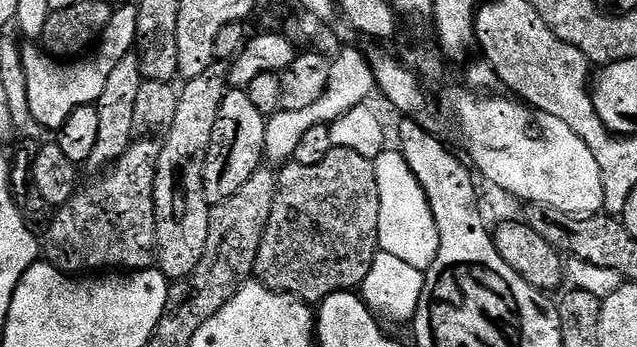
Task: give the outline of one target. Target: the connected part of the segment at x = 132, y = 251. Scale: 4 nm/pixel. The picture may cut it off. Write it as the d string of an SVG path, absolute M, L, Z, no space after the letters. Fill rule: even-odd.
M153 141L142 143L145 143L142 147L134 146L126 151L116 163L112 164L111 170L105 173L107 175L100 176L102 179L98 183L93 183L90 187L82 186L72 199L67 200L62 207L56 208L49 230L43 235L43 255L53 266L66 273L101 273L106 269L128 273L147 271L154 266L157 218L151 186L151 176L155 167L151 161L156 160L159 147Z

